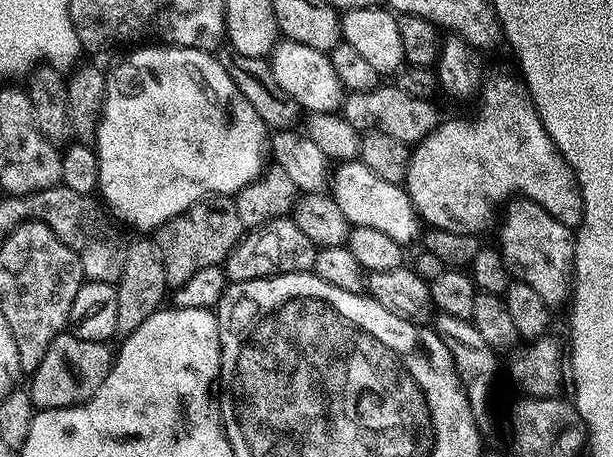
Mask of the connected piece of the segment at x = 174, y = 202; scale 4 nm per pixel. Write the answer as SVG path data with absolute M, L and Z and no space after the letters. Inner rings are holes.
M160 43L153 44L153 46L153 49L133 48L129 52L133 53L125 61L120 61L112 70L110 68L107 70L108 86L104 92L104 110L100 113L100 126L96 128L94 142L98 155L98 179L100 180L98 193L107 212L117 222L125 221L126 224L133 225L136 229L149 229L149 231L159 229L170 219L184 213L196 201L203 201L204 198L213 195L235 195L239 189L250 184L255 177L259 177L266 165L265 123L258 115L258 111L254 111L254 107L250 107L250 103L246 103L246 95L242 95L238 91L234 79L230 79L230 75L226 75L226 67L222 67L219 56L202 49L165 47Z

